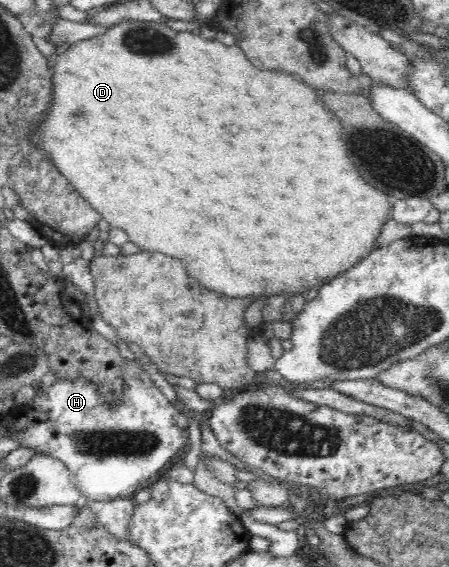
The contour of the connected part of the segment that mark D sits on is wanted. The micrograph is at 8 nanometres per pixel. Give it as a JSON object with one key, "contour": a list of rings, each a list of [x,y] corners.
{"contour":[[[124,21],[120,24],[106,27],[106,30],[98,34],[98,36],[90,36],[90,38],[86,38],[86,40],[81,40],[70,45],[64,53],[57,57],[57,64],[52,68],[50,84],[49,111],[45,113],[42,121],[38,122],[38,124],[32,124],[32,130],[30,130],[32,147],[36,147],[42,155],[46,155],[46,157],[50,159],[50,163],[54,163],[54,167],[62,173],[65,179],[70,181],[70,185],[90,203],[90,206],[94,207],[94,209],[100,213],[101,218],[109,222],[110,226],[122,228],[130,238],[130,241],[137,244],[141,249],[152,253],[164,252],[166,256],[180,258],[180,260],[184,262],[184,266],[188,268],[190,276],[192,276],[194,280],[198,280],[207,290],[219,292],[222,295],[227,295],[229,298],[234,299],[245,298],[246,296],[255,296],[255,298],[258,299],[262,294],[264,294],[264,296],[269,296],[270,294],[278,294],[278,292],[286,292],[290,295],[301,295],[302,288],[310,289],[315,284],[320,284],[322,280],[324,283],[327,283],[335,276],[352,268],[352,266],[360,262],[363,258],[366,258],[366,256],[371,253],[370,250],[374,250],[374,240],[376,240],[376,236],[380,234],[382,224],[384,224],[388,218],[392,217],[390,212],[392,200],[388,199],[389,196],[384,194],[384,192],[376,188],[370,188],[370,186],[358,176],[358,170],[356,170],[356,168],[352,166],[352,162],[348,160],[344,138],[340,136],[340,120],[324,107],[324,103],[318,99],[318,95],[312,91],[312,87],[308,83],[302,81],[298,75],[288,75],[288,73],[282,74],[282,72],[274,72],[274,70],[258,70],[258,68],[246,58],[246,55],[244,55],[238,44],[226,46],[217,40],[203,39],[197,32],[174,31],[164,22]]]}

